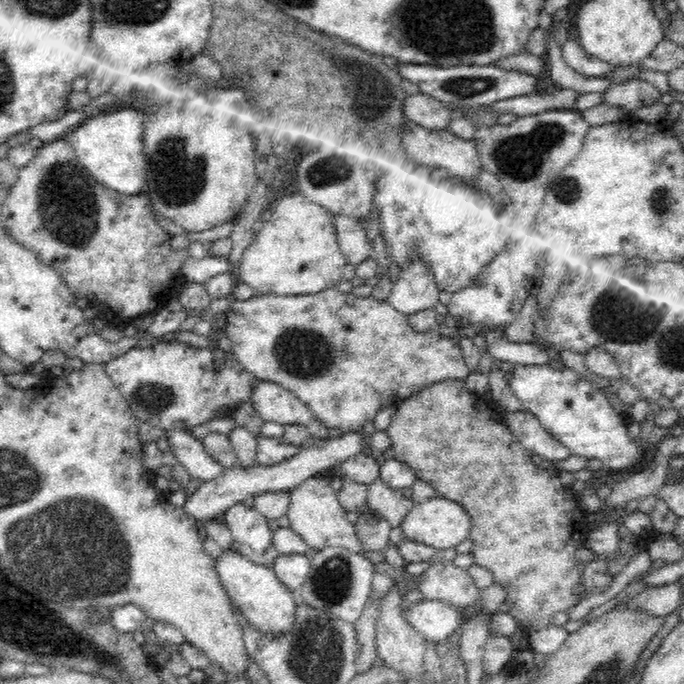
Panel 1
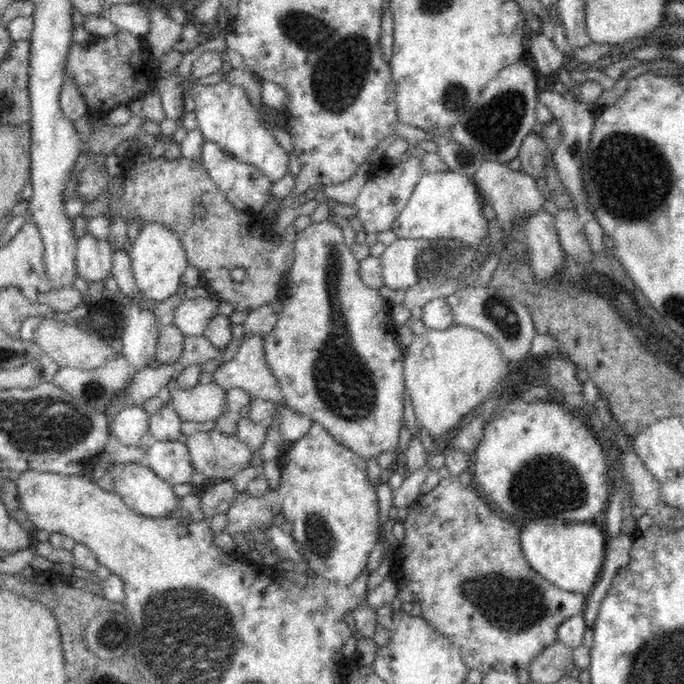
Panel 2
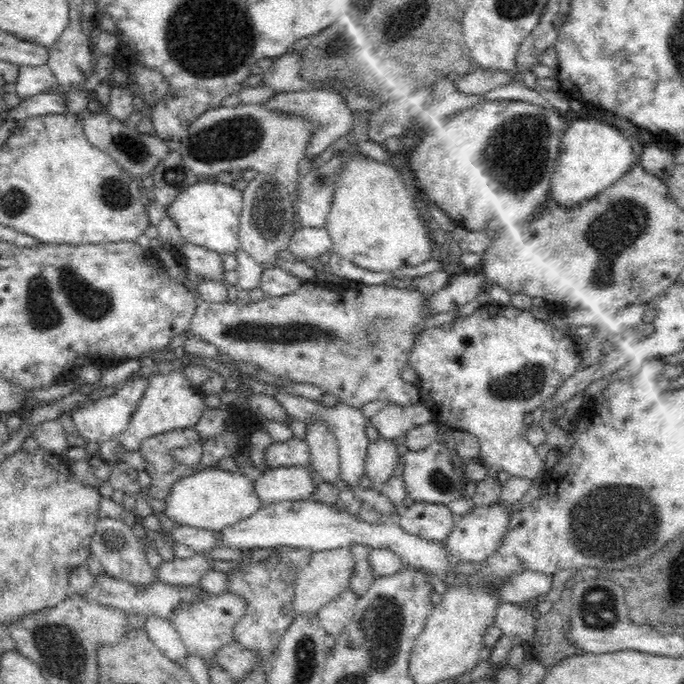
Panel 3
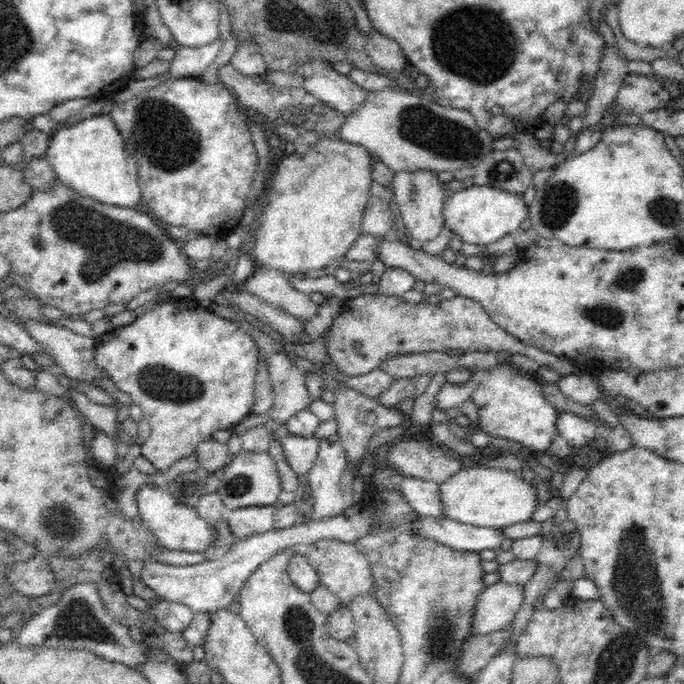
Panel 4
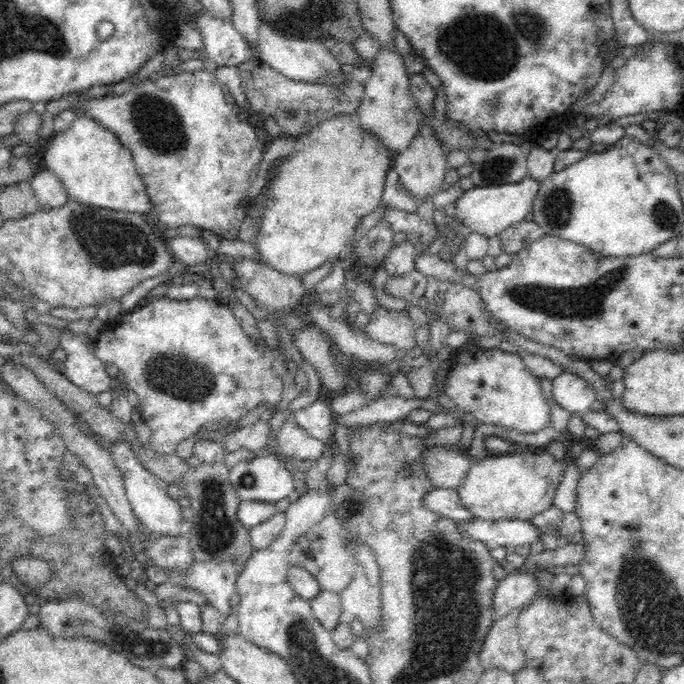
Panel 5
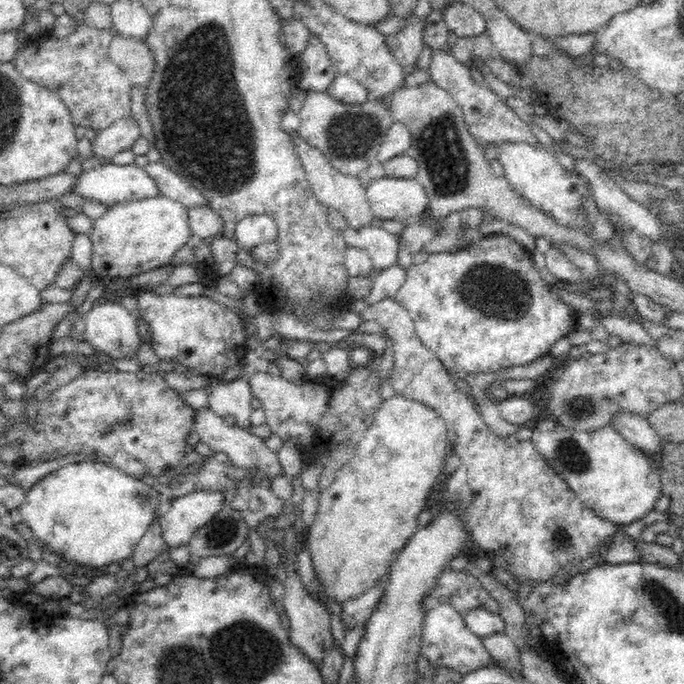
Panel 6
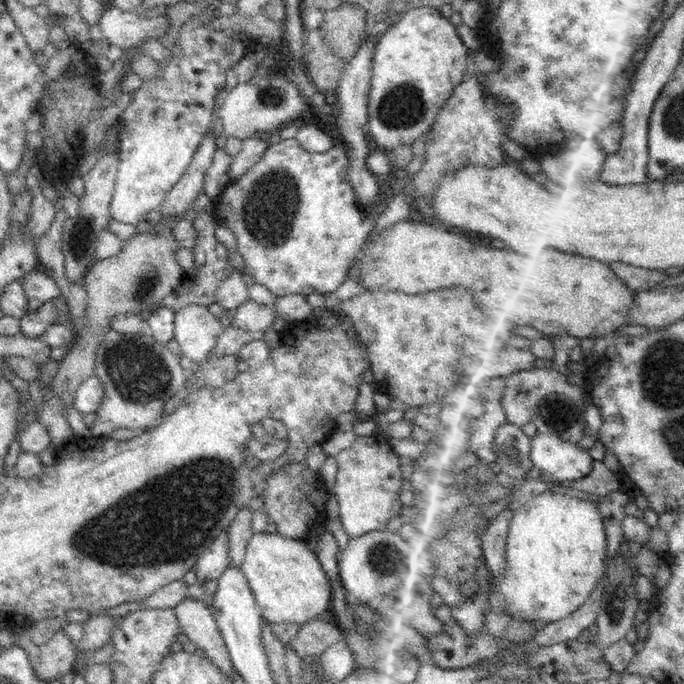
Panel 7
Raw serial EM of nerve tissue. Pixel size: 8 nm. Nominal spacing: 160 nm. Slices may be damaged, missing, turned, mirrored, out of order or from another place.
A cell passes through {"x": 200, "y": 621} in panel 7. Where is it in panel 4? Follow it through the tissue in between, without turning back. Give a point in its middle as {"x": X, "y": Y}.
{"x": 498, "y": 604}

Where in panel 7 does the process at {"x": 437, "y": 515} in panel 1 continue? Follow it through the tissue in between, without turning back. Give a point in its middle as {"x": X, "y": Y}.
{"x": 287, "y": 582}

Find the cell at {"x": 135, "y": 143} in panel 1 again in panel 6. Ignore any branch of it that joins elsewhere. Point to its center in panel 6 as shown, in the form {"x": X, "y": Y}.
{"x": 619, "y": 481}

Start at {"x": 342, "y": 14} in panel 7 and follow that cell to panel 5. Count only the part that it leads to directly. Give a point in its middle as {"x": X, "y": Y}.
{"x": 19, "y": 200}

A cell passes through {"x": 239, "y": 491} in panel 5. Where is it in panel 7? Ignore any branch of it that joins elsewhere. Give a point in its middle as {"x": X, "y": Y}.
{"x": 196, "y": 329}

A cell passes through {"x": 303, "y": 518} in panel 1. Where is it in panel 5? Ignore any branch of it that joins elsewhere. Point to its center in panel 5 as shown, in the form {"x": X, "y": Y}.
{"x": 292, "y": 441}

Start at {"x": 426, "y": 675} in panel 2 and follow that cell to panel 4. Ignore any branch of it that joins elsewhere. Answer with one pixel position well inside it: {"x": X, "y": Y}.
{"x": 75, "y": 354}

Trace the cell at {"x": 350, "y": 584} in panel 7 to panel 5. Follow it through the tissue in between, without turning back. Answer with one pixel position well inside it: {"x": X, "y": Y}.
{"x": 573, "y": 393}

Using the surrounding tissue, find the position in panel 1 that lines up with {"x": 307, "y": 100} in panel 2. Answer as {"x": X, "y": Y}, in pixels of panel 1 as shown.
{"x": 593, "y": 345}

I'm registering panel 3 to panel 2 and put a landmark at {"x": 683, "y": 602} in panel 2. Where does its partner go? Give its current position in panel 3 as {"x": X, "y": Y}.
{"x": 651, "y": 45}

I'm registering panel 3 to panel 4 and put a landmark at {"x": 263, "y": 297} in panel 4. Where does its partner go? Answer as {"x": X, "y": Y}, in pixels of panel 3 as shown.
{"x": 416, "y": 292}

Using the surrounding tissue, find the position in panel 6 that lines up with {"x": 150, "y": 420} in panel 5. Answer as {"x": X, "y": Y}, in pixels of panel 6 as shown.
{"x": 521, "y": 237}

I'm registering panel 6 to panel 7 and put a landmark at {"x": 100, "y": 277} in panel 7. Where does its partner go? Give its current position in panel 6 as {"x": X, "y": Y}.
{"x": 458, "y": 121}

